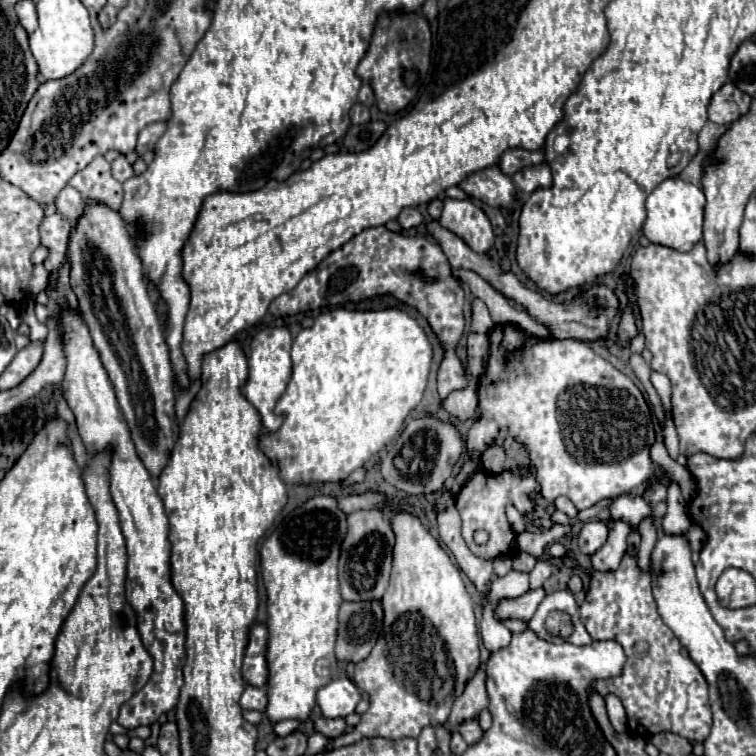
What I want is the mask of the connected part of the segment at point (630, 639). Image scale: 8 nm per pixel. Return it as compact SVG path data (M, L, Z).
M628 555L622 559L618 571L592 571L586 601L580 607L582 623L592 639L614 639L626 653L624 673L596 681L594 689L600 695L614 693L620 697L628 715L630 733L646 737L670 731L690 743L702 743L712 727L708 683L696 663L680 653L682 645L678 637L658 615L650 579L652 575L642 573L636 559Z

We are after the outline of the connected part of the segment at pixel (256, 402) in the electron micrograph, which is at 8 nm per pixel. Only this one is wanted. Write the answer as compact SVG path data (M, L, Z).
M266 327L254 337L254 341L250 345L250 359L248 359L250 375L248 375L248 381L242 391L244 391L244 397L260 411L262 423L264 423L266 431L270 431L270 433L278 431L280 425L284 423L284 415L276 415L274 405L286 391L286 385L292 375L290 345L292 345L292 337L286 327Z

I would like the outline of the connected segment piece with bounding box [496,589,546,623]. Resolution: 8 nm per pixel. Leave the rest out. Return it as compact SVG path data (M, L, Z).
M534 589L528 591L516 599L504 599L500 601L498 609L496 609L496 617L498 619L522 619L522 621L530 621L532 615L538 609L538 603L544 599L544 589Z

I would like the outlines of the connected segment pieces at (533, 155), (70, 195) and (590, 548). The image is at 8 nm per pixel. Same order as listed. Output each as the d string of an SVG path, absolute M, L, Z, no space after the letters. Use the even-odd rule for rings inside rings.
M508 149L502 153L498 167L504 175L514 175L516 171L520 171L522 167L534 165L534 163L542 163L544 155L540 151L522 151L522 149Z
M66 185L62 189L62 193L56 197L56 209L68 221L76 221L80 217L82 209L84 209L84 199L82 199L82 195L74 187Z
M588 521L582 525L582 531L576 539L578 547L580 547L580 553L584 555L594 555L608 539L608 533L610 533L610 527L602 521Z

